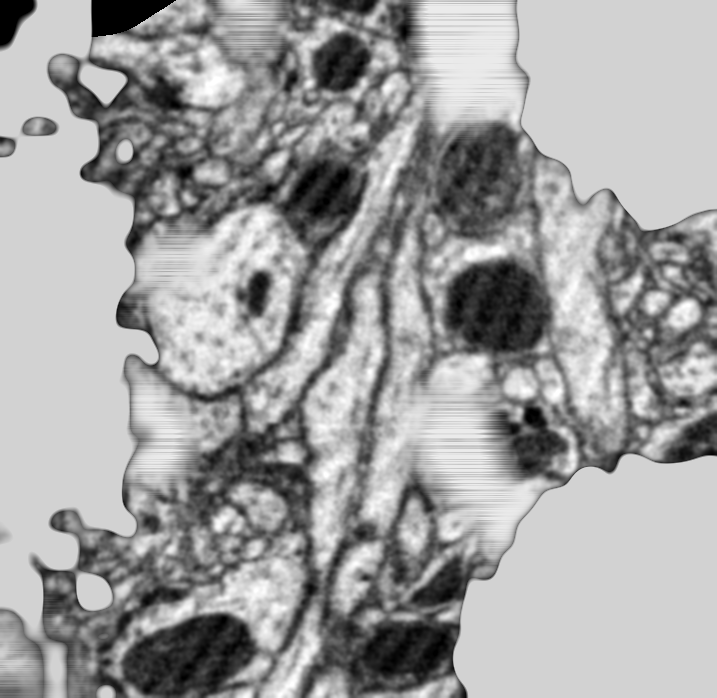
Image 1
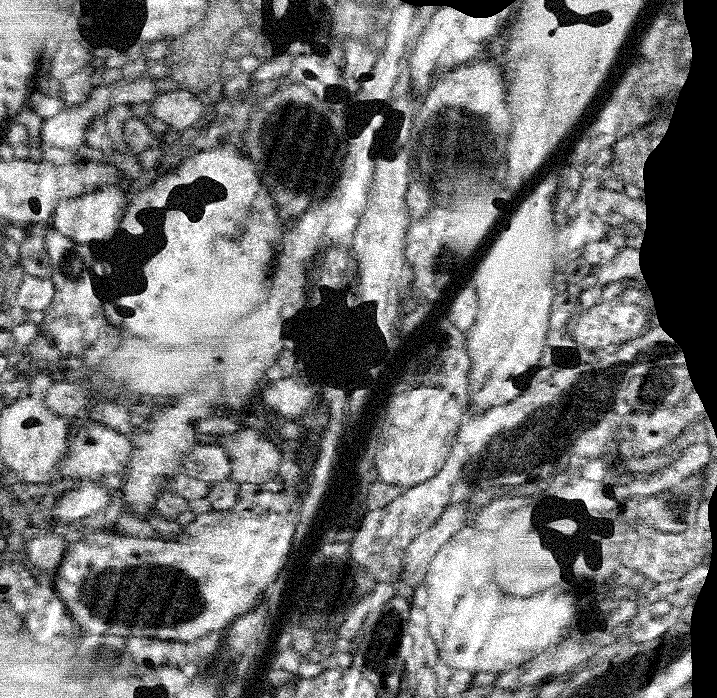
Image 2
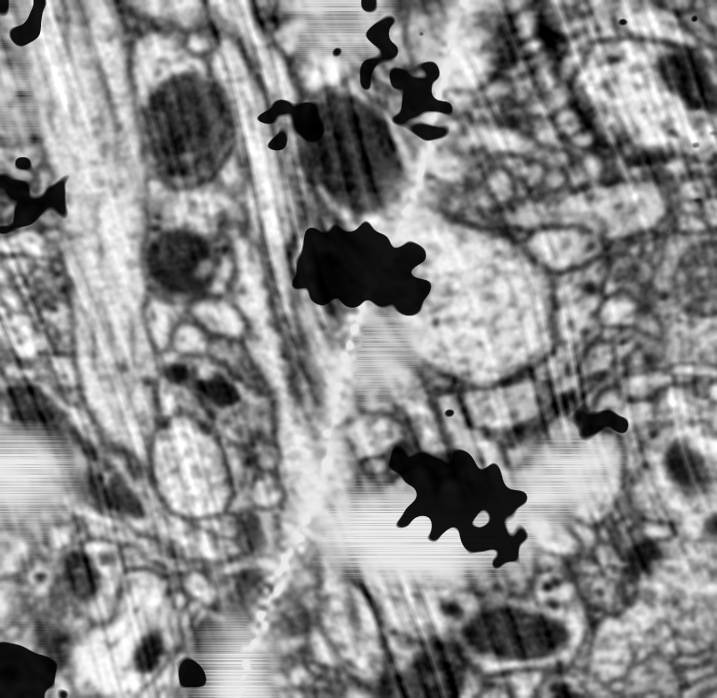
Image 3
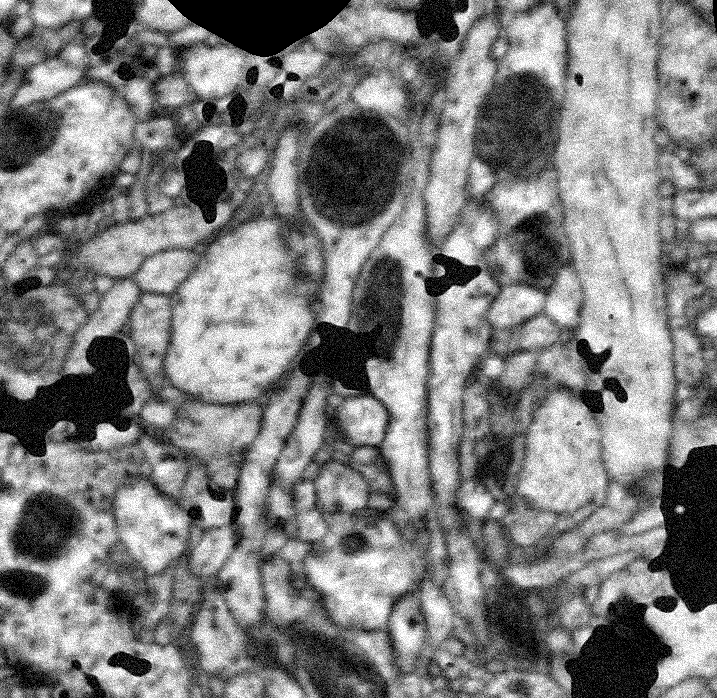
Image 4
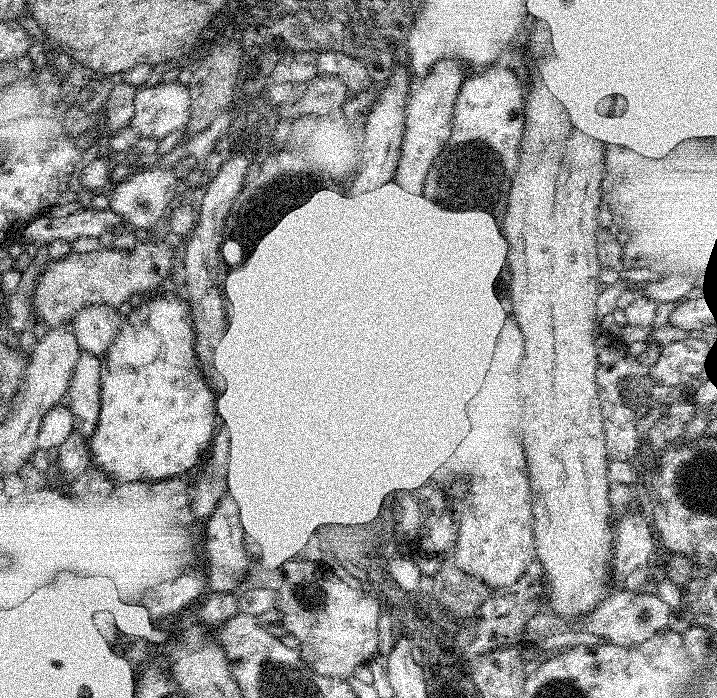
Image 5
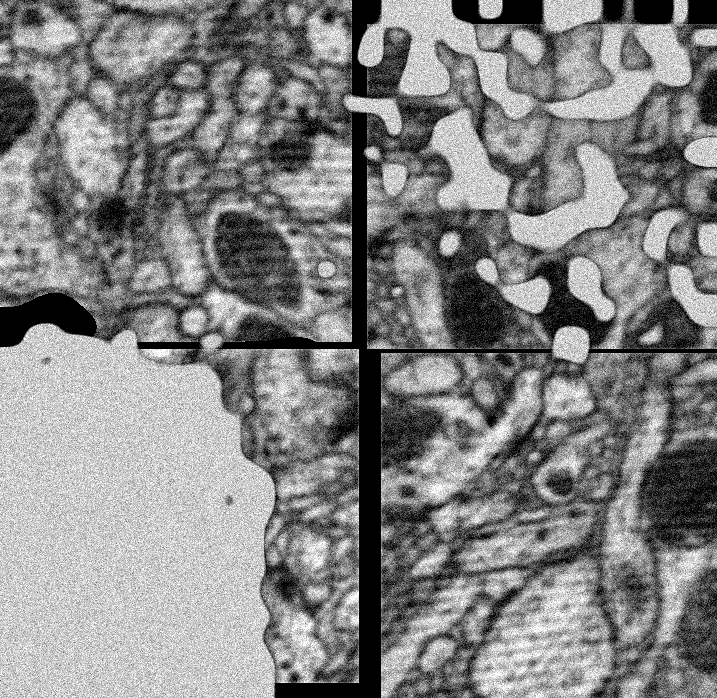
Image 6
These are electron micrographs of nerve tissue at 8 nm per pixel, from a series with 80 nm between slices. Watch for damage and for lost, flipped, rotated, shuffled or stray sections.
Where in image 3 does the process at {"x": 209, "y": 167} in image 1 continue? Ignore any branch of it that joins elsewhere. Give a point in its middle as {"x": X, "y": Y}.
{"x": 446, "y": 165}

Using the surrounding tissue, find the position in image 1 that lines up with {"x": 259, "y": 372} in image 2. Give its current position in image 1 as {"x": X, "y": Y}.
{"x": 271, "y": 432}

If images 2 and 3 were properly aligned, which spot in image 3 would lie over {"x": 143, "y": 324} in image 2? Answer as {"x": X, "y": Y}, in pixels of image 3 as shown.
{"x": 507, "y": 357}

